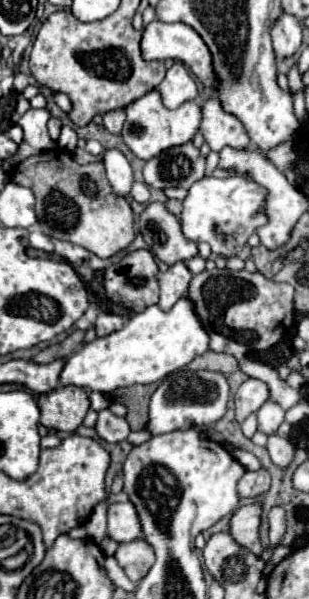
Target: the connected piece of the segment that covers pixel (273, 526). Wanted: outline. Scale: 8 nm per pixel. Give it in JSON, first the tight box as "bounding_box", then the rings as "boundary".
{"bounding_box":[263,507,285,559],"boundary":[[[273,507],[269,511],[269,537],[271,537],[271,547],[263,551],[263,559],[271,557],[271,551],[279,543],[279,539],[285,533],[285,511],[281,507]]]}

